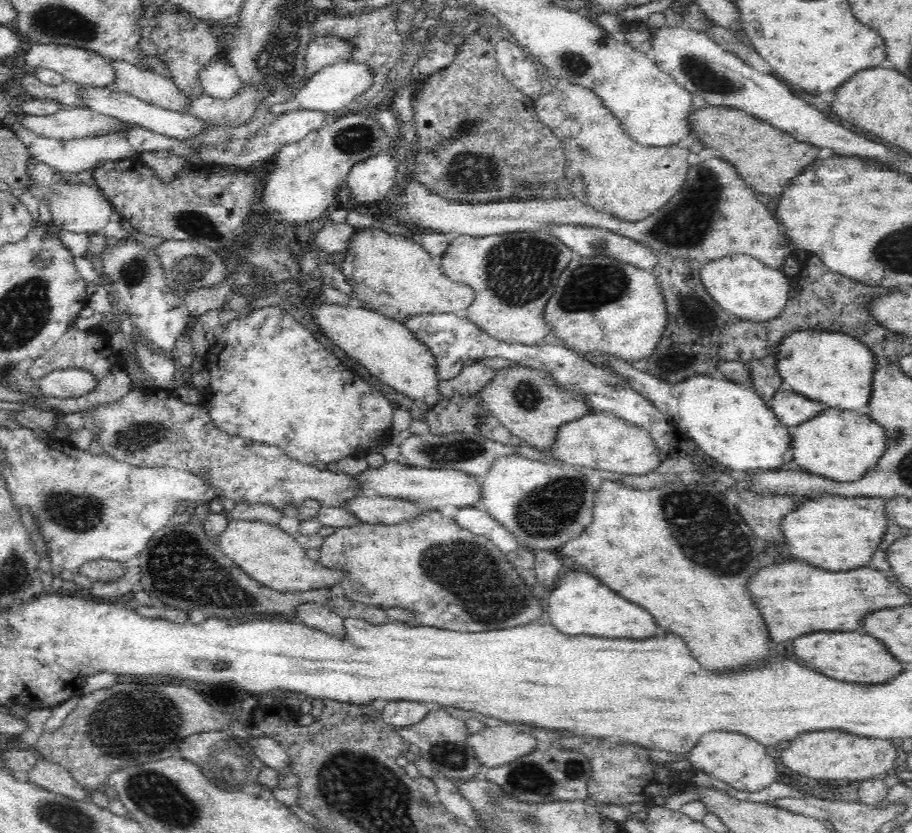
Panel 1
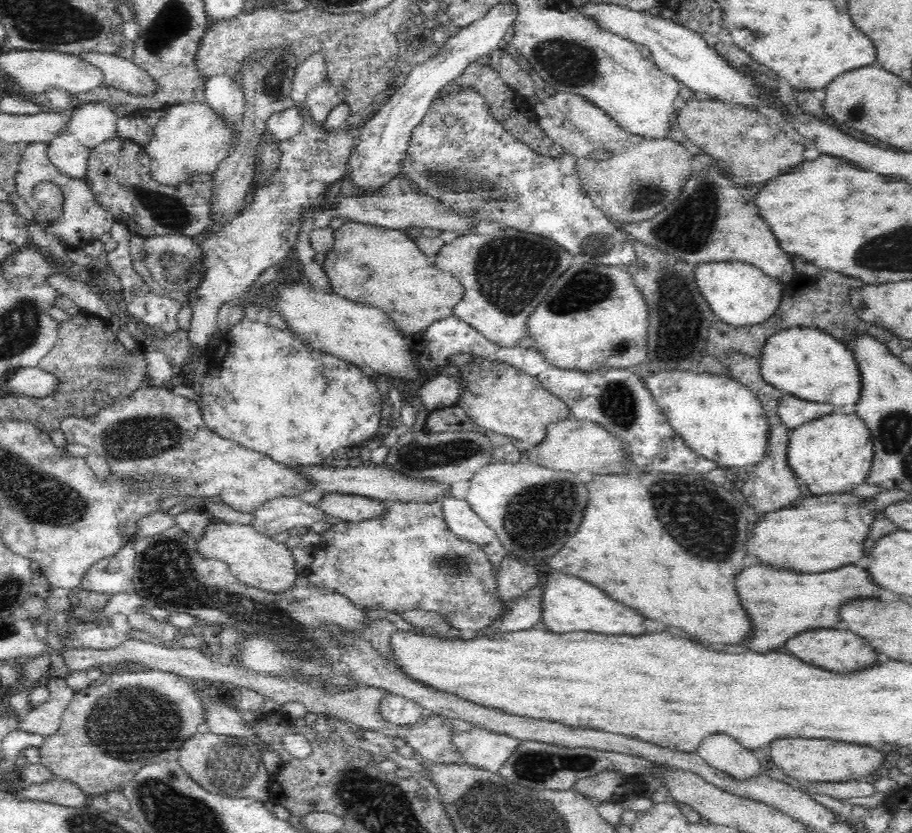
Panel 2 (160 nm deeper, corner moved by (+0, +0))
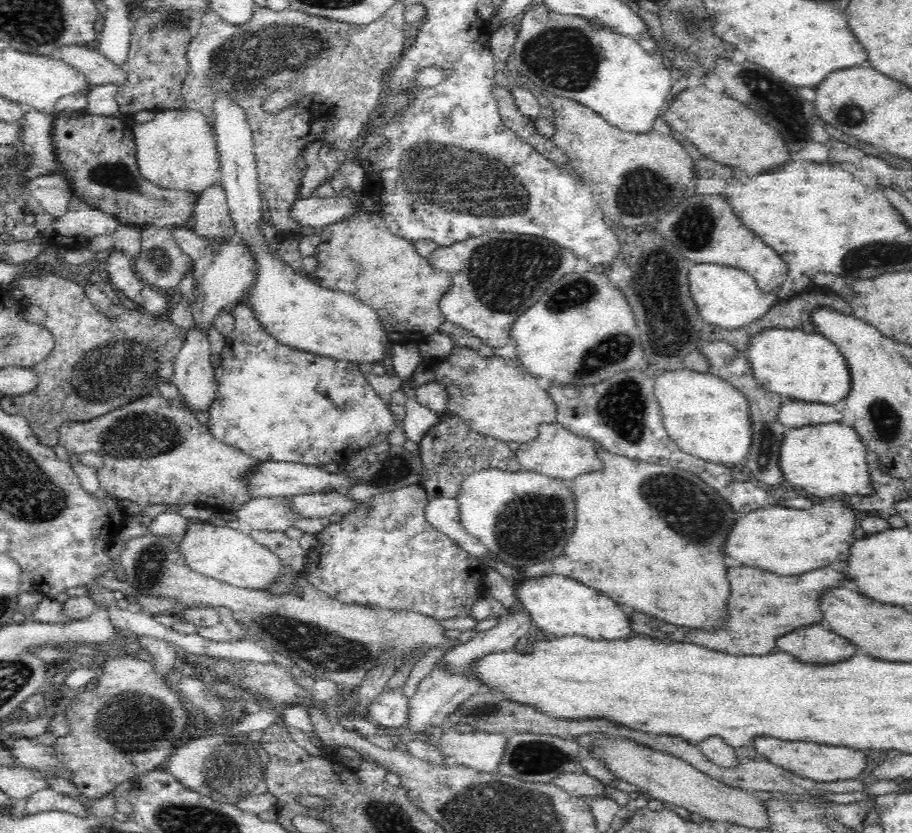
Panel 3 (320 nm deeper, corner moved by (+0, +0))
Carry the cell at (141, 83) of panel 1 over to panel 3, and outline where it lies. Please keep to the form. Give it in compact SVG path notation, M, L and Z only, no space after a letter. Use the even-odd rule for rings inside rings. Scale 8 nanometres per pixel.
M90 46L62 47L52 52L50 56L62 59L82 73L86 73L92 87L112 84L120 88L128 83L128 67L125 63L118 64Z

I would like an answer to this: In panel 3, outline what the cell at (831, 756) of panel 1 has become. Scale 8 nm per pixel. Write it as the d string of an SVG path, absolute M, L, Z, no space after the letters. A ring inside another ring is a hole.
M774 737L758 738L753 741L756 754L776 766L781 766L802 778L816 782L834 782L853 779L864 772L868 758L862 749L845 746L820 744L812 741L791 741Z

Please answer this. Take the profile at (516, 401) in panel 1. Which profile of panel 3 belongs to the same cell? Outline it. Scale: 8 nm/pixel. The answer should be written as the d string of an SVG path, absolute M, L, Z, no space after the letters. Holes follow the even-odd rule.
M454 345L449 356L432 361L430 366L435 372L433 380L444 383L448 389L448 406L445 412L458 413L476 432L482 432L486 436L496 436L506 442L529 443L538 438L539 425L556 422L558 405L554 403L551 394L538 385L537 376L528 372L518 358L482 358L471 348L460 348Z

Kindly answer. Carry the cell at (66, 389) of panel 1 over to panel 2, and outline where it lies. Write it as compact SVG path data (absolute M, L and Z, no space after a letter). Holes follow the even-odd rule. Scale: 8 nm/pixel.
M29 367L10 371L3 378L7 390L18 395L46 398L54 396L60 388L60 379L40 368Z

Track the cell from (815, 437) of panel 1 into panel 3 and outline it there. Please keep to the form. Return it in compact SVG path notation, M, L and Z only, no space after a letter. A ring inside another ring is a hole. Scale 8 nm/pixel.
M830 421L790 429L781 446L780 468L784 478L811 498L867 495L873 491L867 471L867 446L856 429L842 421Z

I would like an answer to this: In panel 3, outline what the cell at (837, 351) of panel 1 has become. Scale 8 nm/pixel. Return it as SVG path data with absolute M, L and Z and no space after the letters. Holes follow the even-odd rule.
M774 328L750 340L746 354L756 380L766 390L809 403L834 404L846 399L852 390L849 363L830 339L798 329Z

